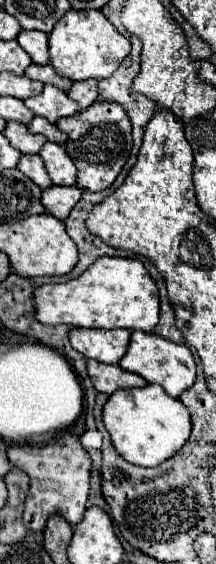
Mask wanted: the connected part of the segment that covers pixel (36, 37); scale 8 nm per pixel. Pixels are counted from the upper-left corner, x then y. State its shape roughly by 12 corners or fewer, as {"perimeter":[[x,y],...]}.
{"perimeter":[[22,30],[18,42],[34,64],[48,64],[48,36]]}

